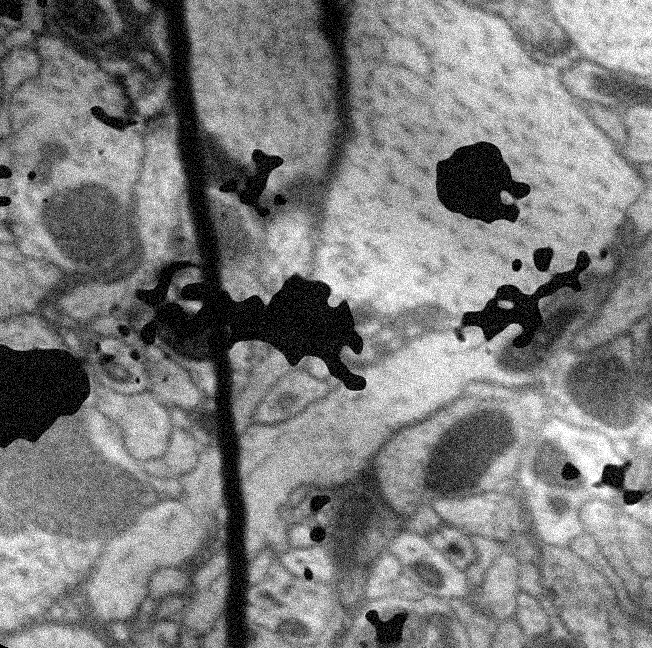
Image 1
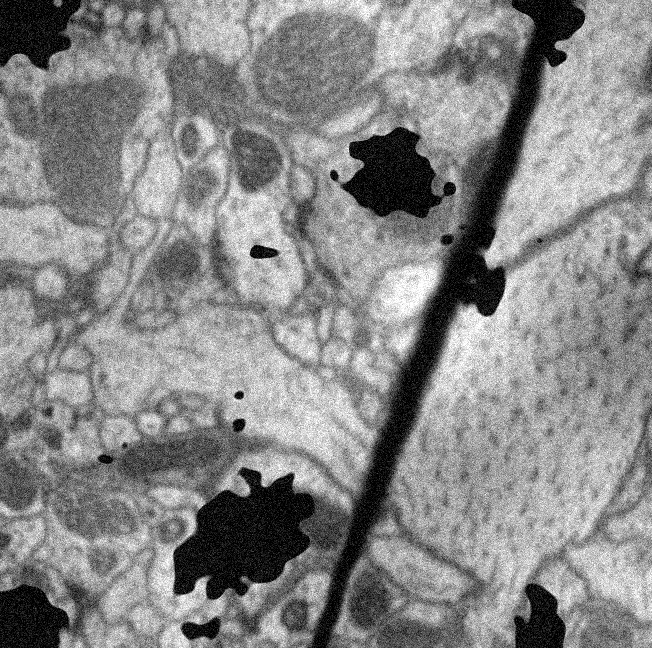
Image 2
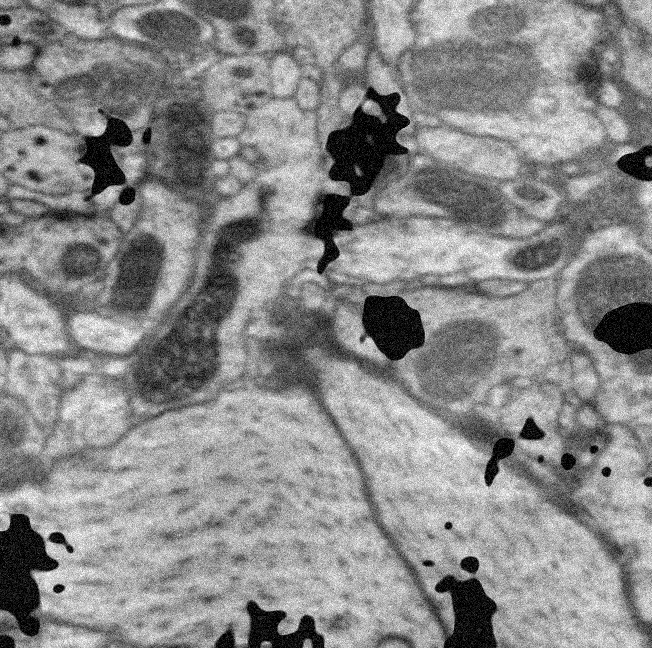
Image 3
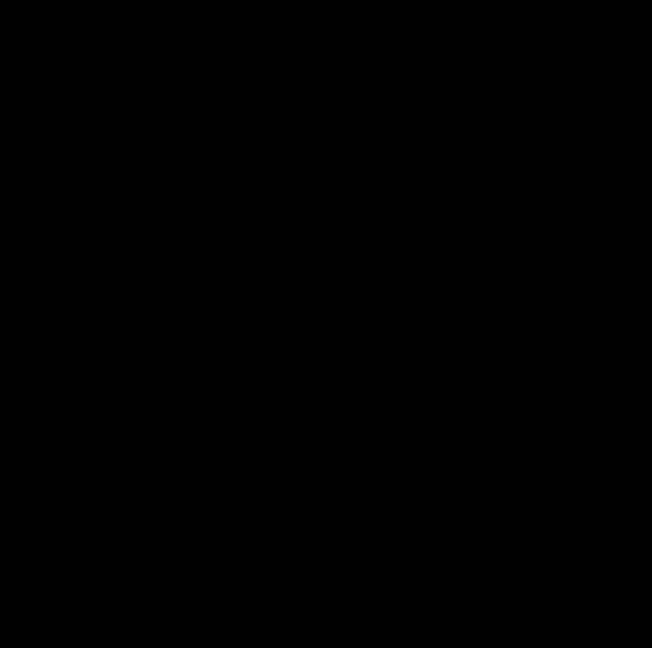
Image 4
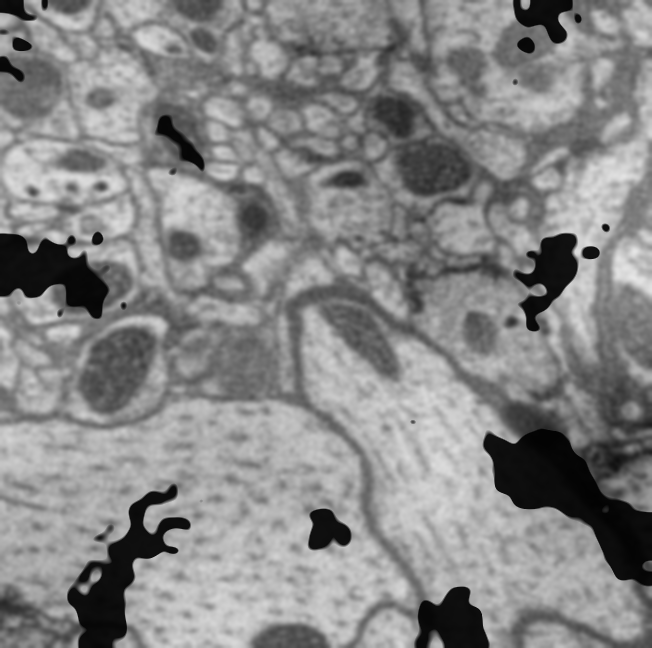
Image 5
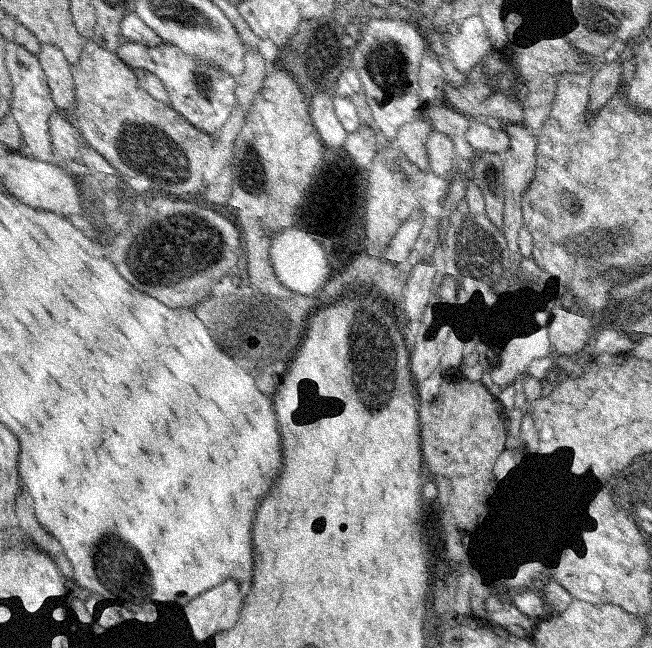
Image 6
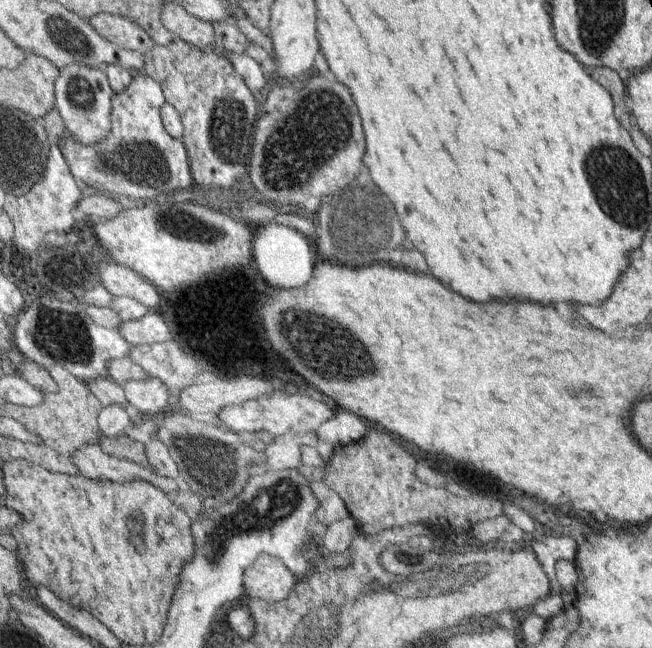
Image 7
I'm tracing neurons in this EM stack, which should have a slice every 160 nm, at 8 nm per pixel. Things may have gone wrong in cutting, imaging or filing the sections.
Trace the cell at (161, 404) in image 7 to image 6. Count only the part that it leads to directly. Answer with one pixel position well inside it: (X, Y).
(442, 156)

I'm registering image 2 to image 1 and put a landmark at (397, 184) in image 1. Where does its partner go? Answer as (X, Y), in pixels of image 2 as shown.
(458, 331)

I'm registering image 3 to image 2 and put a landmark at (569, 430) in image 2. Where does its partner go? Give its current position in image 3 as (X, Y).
(246, 571)

